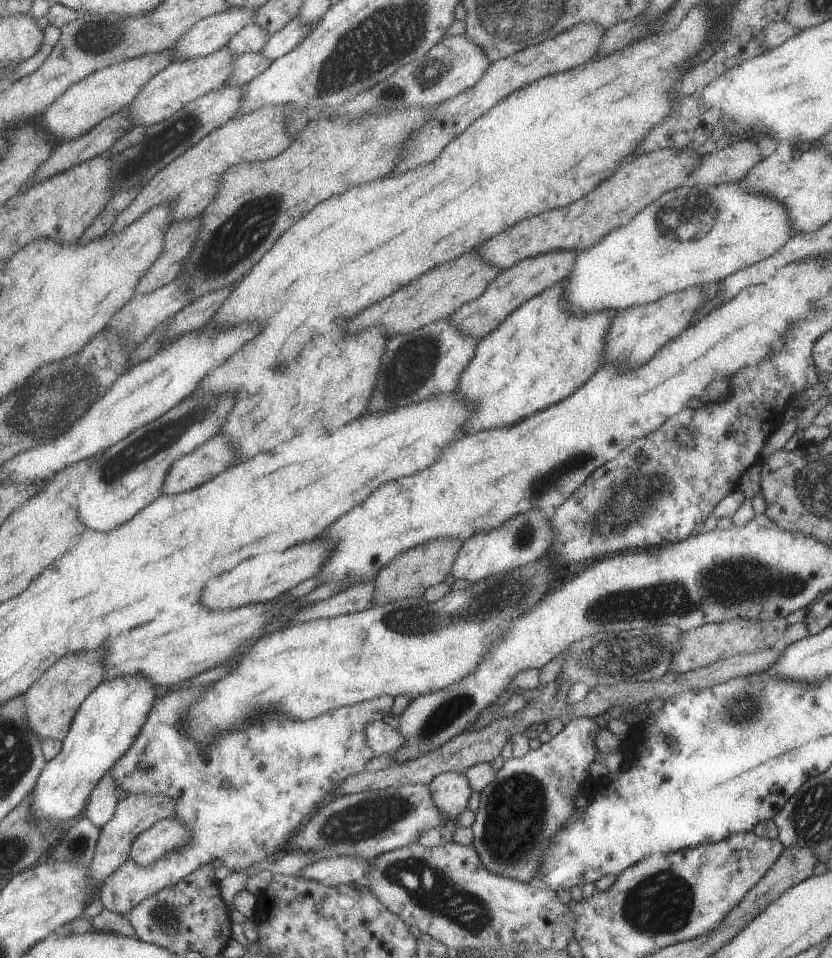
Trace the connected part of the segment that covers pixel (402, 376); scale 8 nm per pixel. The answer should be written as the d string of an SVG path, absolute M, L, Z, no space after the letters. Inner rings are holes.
M436 320L404 335L389 336L385 354L381 356L381 370L371 394L369 412L393 410L439 393L456 390L462 370L473 358L480 338L470 337L454 329L448 320ZM387 384L395 388L387 388Z

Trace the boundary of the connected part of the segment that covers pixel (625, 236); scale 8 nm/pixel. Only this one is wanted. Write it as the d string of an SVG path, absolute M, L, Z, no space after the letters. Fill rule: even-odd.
M719 183L713 186L705 185L685 185L676 189L664 192L659 198L644 206L625 226L617 227L615 231L606 234L598 243L595 243L588 249L578 251L572 269L568 274L566 285L563 290L564 301L568 306L568 311L574 315L583 313L604 311L618 311L630 307L631 305L640 305L653 302L663 295L683 290L693 285L708 286L712 282L719 283L726 276L747 268L764 258L770 257L776 250L779 250L795 232L792 230L786 208L775 198L770 197L769 193L750 193L740 187L739 183Z

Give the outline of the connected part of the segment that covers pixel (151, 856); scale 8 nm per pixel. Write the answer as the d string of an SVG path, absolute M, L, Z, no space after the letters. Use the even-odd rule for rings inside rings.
M163 819L138 834L130 844L128 858L145 866L172 850L188 845L189 835L182 823L175 819Z

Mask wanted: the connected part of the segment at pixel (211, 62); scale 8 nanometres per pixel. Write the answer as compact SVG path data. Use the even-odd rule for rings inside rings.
M226 46L211 54L192 59L171 61L162 71L154 74L145 86L135 95L133 102L127 107L134 126L149 125L169 118L174 112L181 110L189 101L199 98L209 91L227 84L237 53L232 53Z

